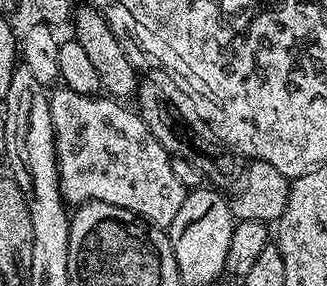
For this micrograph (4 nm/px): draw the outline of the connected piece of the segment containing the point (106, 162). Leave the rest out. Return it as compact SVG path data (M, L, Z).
M59 85L50 92L55 152L59 158L59 188L68 204L78 205L89 201L105 201L121 209L129 209L147 220L153 227L170 228L173 217L181 210L188 188L177 181L173 173L171 156L149 133L145 121L122 102L99 95L73 93L73 89Z

